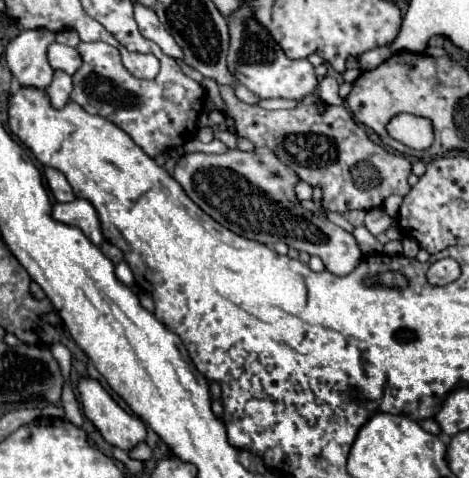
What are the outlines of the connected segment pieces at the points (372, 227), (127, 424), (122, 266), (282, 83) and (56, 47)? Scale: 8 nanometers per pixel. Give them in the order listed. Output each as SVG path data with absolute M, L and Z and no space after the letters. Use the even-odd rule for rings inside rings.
M369 210L365 216L365 228L375 236L387 232L387 228L391 228L395 224L397 224L397 218L385 214L383 210Z
M81 380L79 392L85 416L99 428L101 436L111 446L129 452L145 442L145 424L137 416L127 414L97 380Z
M124 260L115 266L115 274L127 286L132 286L135 283L134 275Z
M247 6L239 8L231 16L229 32L231 32L231 46L229 46L229 56L227 56L229 70L235 74L239 84L247 86L259 98L301 100L315 92L317 76L315 76L309 60L289 60L283 54L281 46L267 34L267 30L263 30L263 26L259 26L259 22L253 18L253 14Z
M53 42L49 46L47 56L49 56L51 68L63 70L67 74L75 74L81 68L81 64L83 64L83 60L81 60L81 56L79 56L79 52L75 48L63 46L63 44L57 44L57 42Z

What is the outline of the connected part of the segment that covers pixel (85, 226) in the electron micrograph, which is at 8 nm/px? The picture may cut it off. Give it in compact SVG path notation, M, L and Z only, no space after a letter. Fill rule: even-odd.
M77 198L69 204L53 204L53 218L59 222L65 222L69 226L77 226L83 230L83 234L99 246L103 242L103 234L99 228L99 216L93 208L93 204L85 198Z

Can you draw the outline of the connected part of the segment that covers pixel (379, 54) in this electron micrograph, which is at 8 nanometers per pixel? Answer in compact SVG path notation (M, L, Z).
M379 46L379 48L373 48L373 50L367 50L359 56L359 68L361 70L373 70L377 68L381 62L385 62L389 56L391 56L391 48L389 46Z

